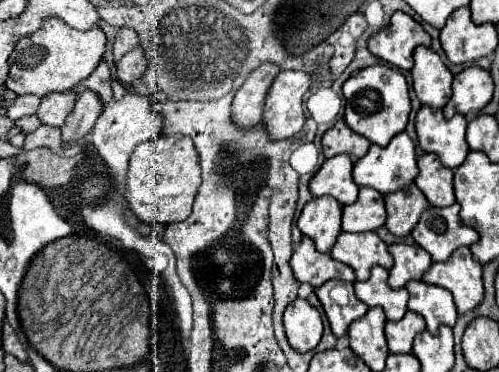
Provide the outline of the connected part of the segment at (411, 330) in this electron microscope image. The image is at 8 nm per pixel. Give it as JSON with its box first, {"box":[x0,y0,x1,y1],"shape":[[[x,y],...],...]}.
{"box":[386,312,426,354],"shape":[[[406,312],[402,320],[398,322],[386,322],[386,340],[388,348],[394,354],[408,354],[412,352],[412,340],[418,332],[426,330],[426,324],[422,316],[416,312]]]}

